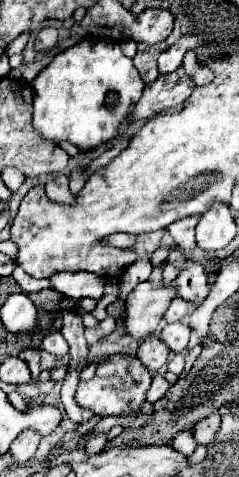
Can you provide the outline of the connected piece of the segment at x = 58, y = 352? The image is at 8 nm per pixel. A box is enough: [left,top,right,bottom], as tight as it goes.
[42,333,70,357]

